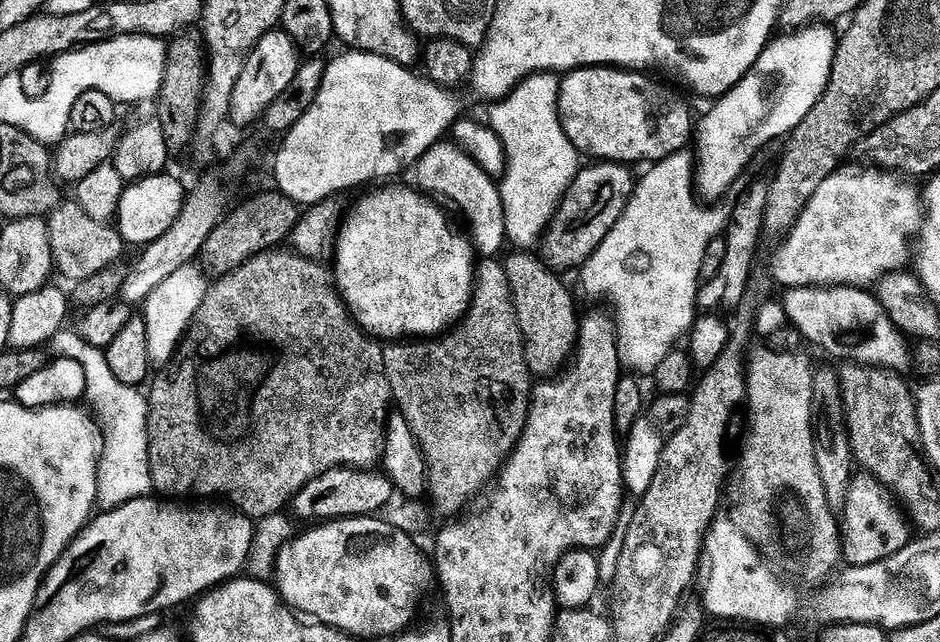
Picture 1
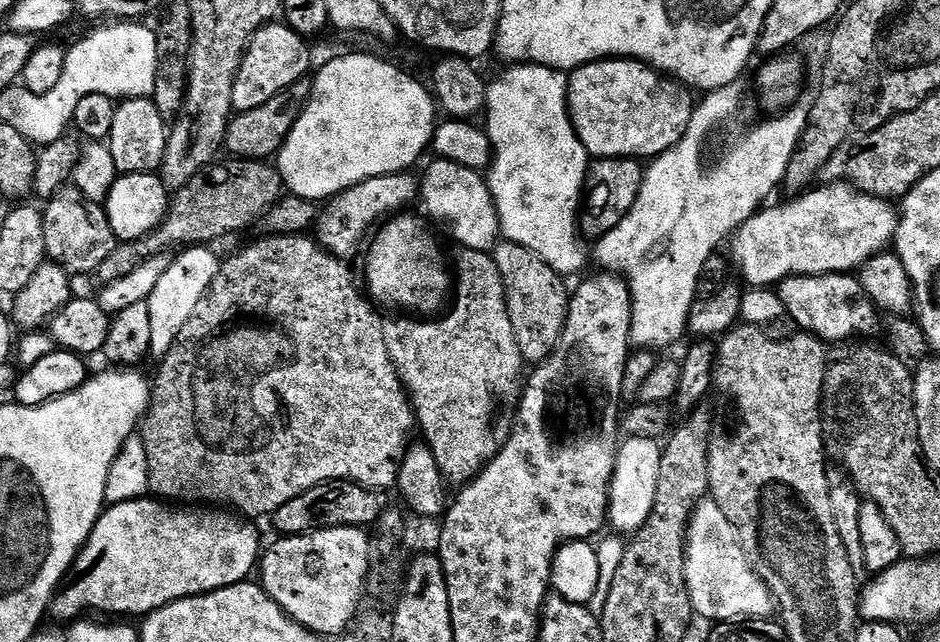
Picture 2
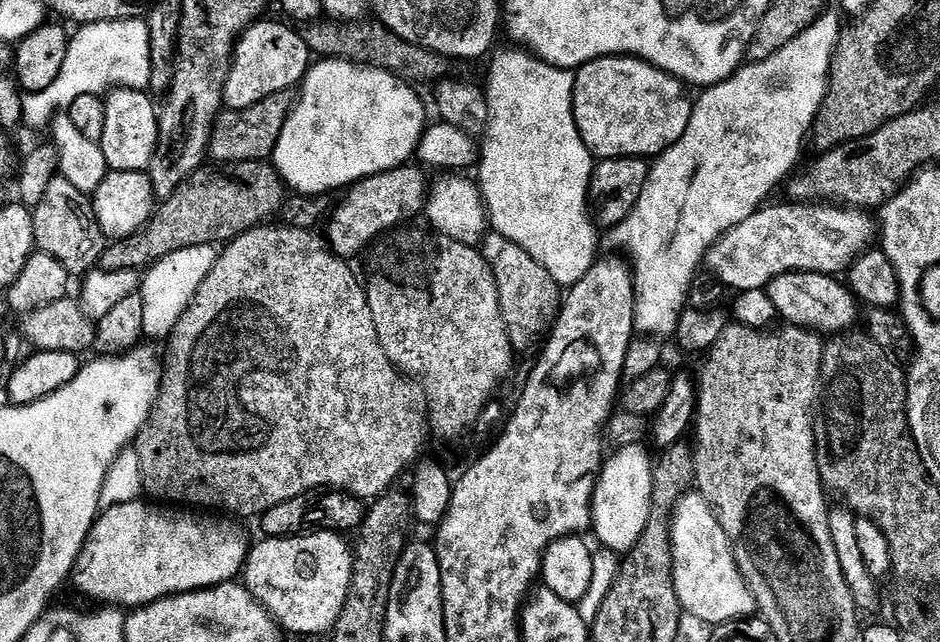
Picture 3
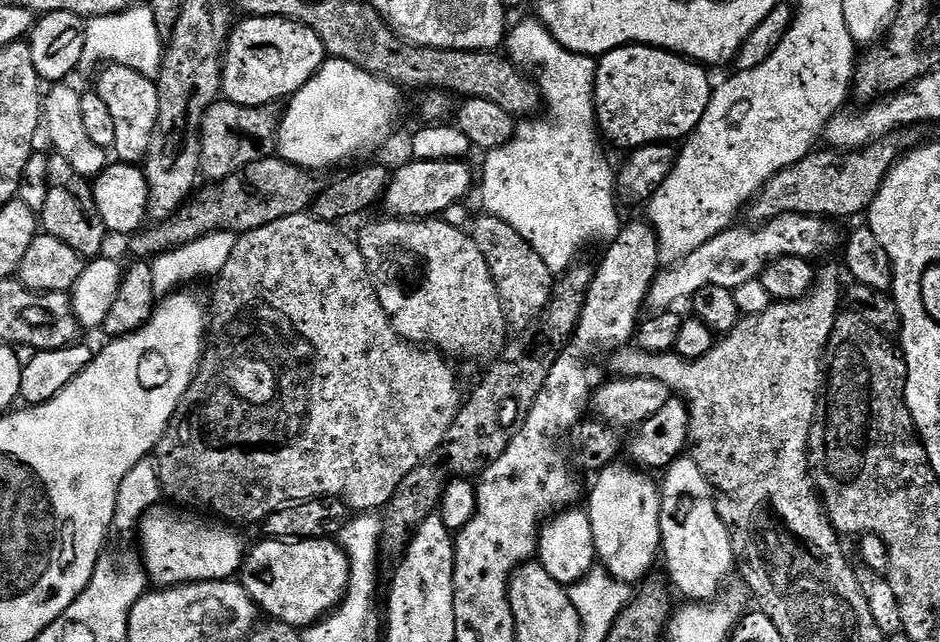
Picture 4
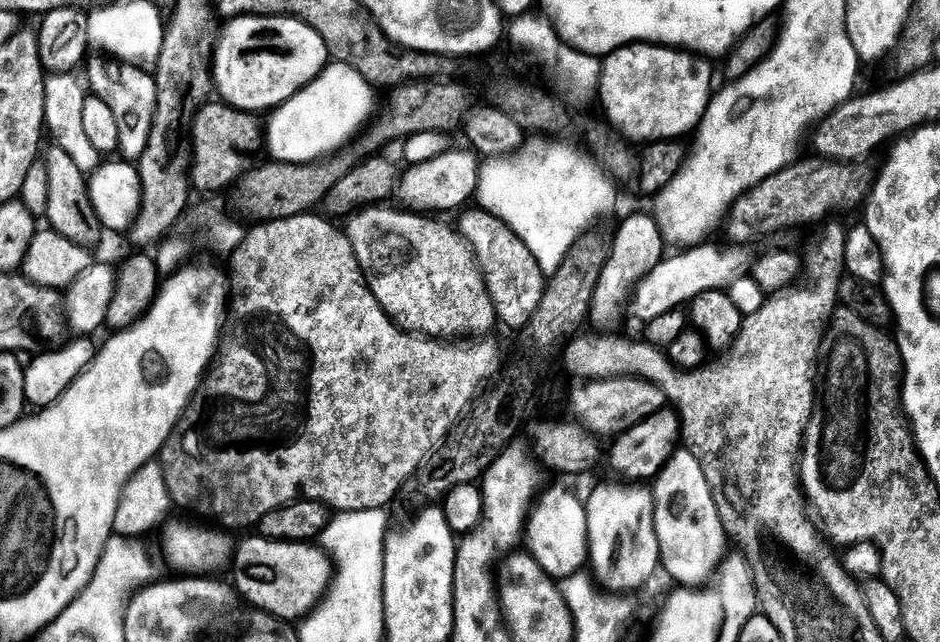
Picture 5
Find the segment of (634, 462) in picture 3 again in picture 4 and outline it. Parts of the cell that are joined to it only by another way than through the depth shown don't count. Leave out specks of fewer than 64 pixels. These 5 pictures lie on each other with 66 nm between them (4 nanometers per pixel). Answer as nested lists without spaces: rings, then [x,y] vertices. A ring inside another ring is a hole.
[[[613,467],[605,471],[599,477],[600,492],[608,504],[616,503],[616,508],[604,508],[594,516],[594,531],[596,547],[599,549],[598,560],[609,572],[619,573],[619,568],[624,568],[624,573],[619,573],[618,579],[621,584],[629,586],[637,583],[635,572],[639,570],[640,564],[648,568],[652,559],[657,559],[660,548],[660,493],[658,484],[647,480],[645,473],[640,470],[633,470],[631,467]],[[613,471],[613,472],[612,472]],[[632,471],[632,472],[631,472]],[[616,520],[624,527],[625,536],[612,537],[615,534]],[[636,580],[636,581],[635,581]]]

